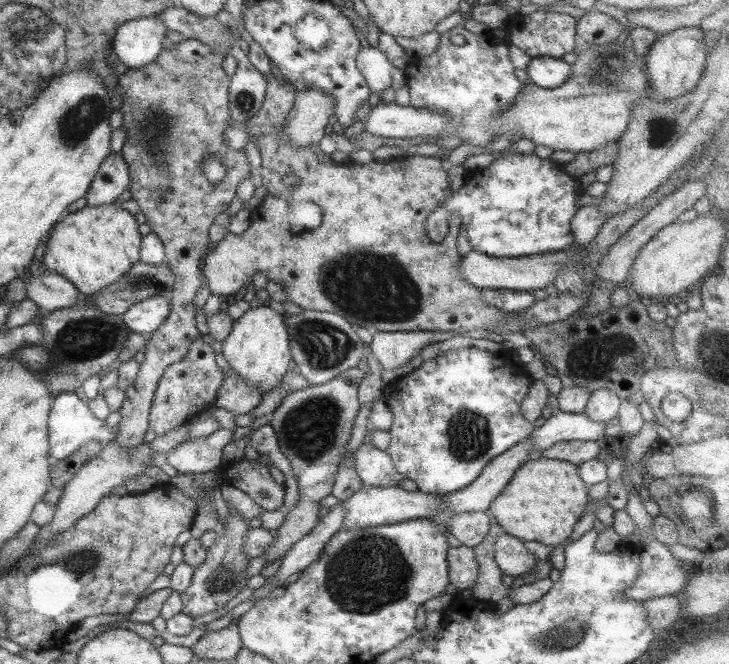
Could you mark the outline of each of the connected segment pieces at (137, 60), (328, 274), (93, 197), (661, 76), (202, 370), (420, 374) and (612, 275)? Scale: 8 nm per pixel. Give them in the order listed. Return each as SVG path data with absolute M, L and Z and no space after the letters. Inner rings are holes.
M156 15L131 19L117 27L111 48L117 55L119 62L127 69L146 66L149 62L153 62L162 50L161 40L165 36L166 29Z
M269 75L266 78L265 96L262 105L259 110L245 122L245 128L249 134L250 140L257 142L258 151L260 154L261 164L256 172L261 177L261 184L265 188L267 194L265 194L264 200L255 210L255 222L249 223L249 226L241 234L233 234L228 232L223 239L217 244L211 247L208 254L203 256L201 260L200 272L202 273L203 280L206 281L210 294L227 296L227 294L233 295L241 284L248 284L251 281L253 274L265 274L268 280L271 279L273 282L277 282L283 286L285 294L287 294L288 300L300 306L302 309L310 311L323 311L330 312L339 316L342 316L347 322L352 325L358 326L373 326L377 332L399 332L399 331L437 331L437 332L449 332L454 331L457 333L464 333L466 331L479 329L487 329L487 327L495 327L499 325L503 319L511 319L511 317L517 317L518 312L501 312L497 310L495 306L487 306L481 302L481 294L479 289L475 286L471 286L459 276L459 261L460 255L456 250L457 236L455 234L448 234L445 236L445 240L441 242L431 242L425 231L425 221L427 215L435 209L435 205L439 205L449 194L451 190L449 183L447 182L447 174L441 168L440 159L436 157L426 157L424 155L407 155L399 156L389 161L371 161L362 165L349 165L349 164L336 164L330 156L322 154L320 148L317 145L303 146L303 148L291 148L287 142L281 142L281 127L285 123L285 117L289 114L291 107L293 106L295 94L295 88L284 80L277 80L275 76ZM288 174L294 174L299 178L296 185L284 186L282 183L283 176ZM299 200L307 200L307 202L313 202L317 206L321 207L323 212L323 222L321 226L317 226L315 230L291 232L291 222L287 221L286 213L290 210L290 206L299 203Z
M110 152L95 173L87 193L85 205L99 206L115 204L115 199L128 189L129 170L121 154Z
M680 27L669 34L654 37L646 58L649 96L652 100L671 100L695 88L705 67L705 60L712 36L712 27Z
M199 334L189 345L183 359L165 367L148 413L148 430L155 433L155 437L159 438L166 432L189 423L214 405L224 375L215 363L213 352L211 345L203 342Z
M464 346L427 359L409 374L386 382L380 399L393 416L386 454L394 463L395 471L403 479L413 480L419 492L442 496L471 484L495 455L528 438L535 428L533 422L528 422L520 414L520 405L532 380L521 368L519 374L513 368L519 366L513 366L509 359L497 356L496 351Z
M685 180L679 189L661 198L653 208L648 210L647 214L643 215L631 228L628 228L624 235L620 235L609 247L609 250L600 258L597 268L593 268L595 275L597 275L596 283L603 280L611 280L611 282L615 282L617 285L626 282L626 277L631 268L633 258L636 258L639 248L645 242L649 242L657 230L661 230L663 226L671 224L671 222L676 220L677 216L685 212L685 210L691 209L696 200L701 198L705 192L704 185L697 184L697 182L694 184L692 180Z

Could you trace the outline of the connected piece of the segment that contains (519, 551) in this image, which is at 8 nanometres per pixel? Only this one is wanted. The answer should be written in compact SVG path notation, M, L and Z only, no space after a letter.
M504 532L497 535L492 545L493 560L505 576L519 576L523 572L531 572L535 569L535 559L523 547L523 543L515 537Z

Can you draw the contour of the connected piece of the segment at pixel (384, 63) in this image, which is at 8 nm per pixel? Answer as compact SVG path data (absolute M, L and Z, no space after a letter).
M361 48L355 56L355 65L363 75L370 92L380 94L391 86L391 71L394 67L377 48Z

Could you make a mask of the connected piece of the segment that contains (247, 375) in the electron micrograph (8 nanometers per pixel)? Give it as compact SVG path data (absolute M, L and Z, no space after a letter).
M267 304L251 307L233 319L231 331L221 341L221 354L229 364L230 371L239 374L239 378L247 382L249 388L261 395L274 390L273 386L286 373L287 365L292 359L285 319L285 315L275 312Z

